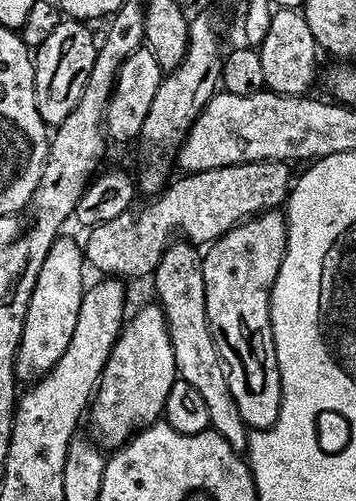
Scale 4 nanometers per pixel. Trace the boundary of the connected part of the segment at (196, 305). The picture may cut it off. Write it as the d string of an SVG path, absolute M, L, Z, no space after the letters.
M172 240L168 243L154 273L158 304L164 309L164 318L168 322L170 344L174 348L174 364L179 381L194 384L210 412L210 427L222 436L228 444L238 451L248 448L249 427L244 425L242 412L234 404L230 392L228 374L224 370L224 361L220 359L214 336L208 327L206 316L206 284L202 280L201 251L188 240Z

